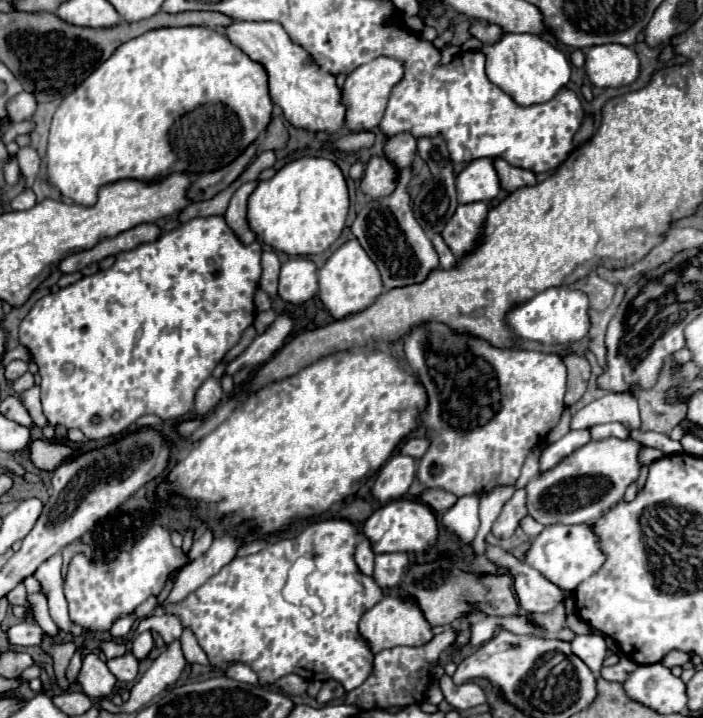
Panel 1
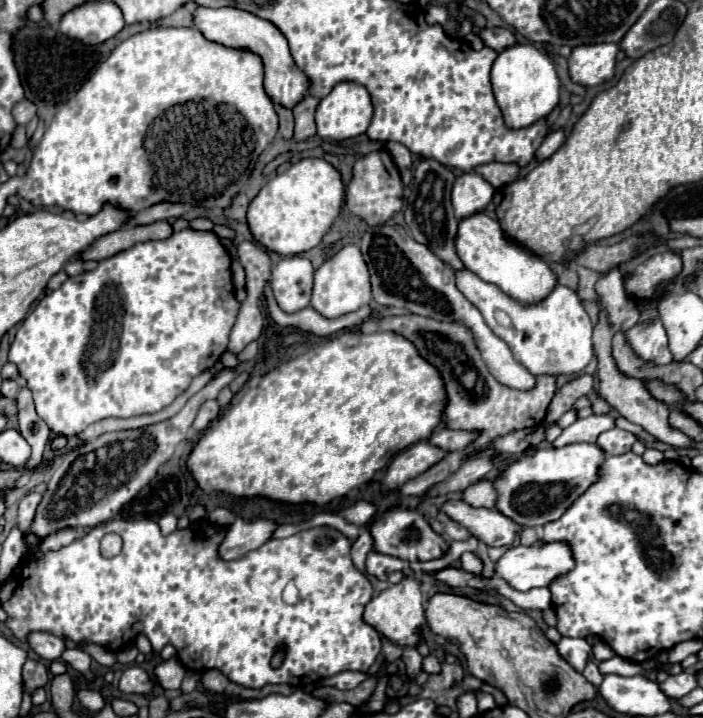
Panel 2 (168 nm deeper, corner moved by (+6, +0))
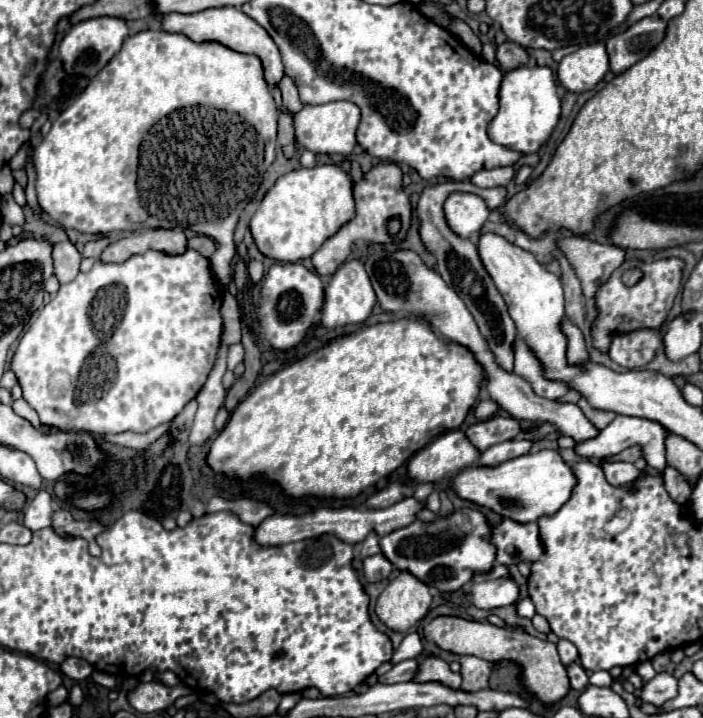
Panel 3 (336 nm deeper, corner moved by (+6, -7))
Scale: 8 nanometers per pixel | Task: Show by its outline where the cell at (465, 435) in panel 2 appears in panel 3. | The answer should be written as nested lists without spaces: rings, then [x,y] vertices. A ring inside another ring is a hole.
[[[492,417],[488,421],[480,421],[470,425],[464,435],[468,437],[468,441],[482,453],[488,447],[502,443],[502,441],[510,441],[520,433],[520,425],[516,419],[512,417]]]

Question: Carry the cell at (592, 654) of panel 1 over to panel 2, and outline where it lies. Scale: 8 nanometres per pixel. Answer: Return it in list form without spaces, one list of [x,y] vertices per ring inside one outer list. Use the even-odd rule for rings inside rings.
[[[562,638],[558,644],[556,644],[560,656],[578,672],[584,670],[590,654],[592,654],[592,648],[590,644],[584,640],[584,638]]]

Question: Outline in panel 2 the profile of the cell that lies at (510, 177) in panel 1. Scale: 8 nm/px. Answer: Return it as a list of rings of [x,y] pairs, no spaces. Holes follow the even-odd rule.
[[[492,162],[492,164],[484,164],[484,166],[478,166],[474,172],[478,172],[486,182],[490,182],[494,188],[500,188],[504,184],[510,184],[518,178],[518,166],[516,164],[498,164],[498,162]]]

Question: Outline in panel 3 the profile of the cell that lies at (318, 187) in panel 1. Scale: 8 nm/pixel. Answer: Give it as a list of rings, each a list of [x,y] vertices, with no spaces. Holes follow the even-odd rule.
[[[336,165],[294,169],[272,185],[250,221],[258,251],[276,261],[300,261],[312,257],[320,245],[352,219],[352,179]]]

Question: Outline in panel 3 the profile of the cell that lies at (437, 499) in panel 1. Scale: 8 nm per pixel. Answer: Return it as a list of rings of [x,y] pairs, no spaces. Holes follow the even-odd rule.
[[[508,517],[492,525],[490,543],[496,547],[496,561],[502,565],[536,561],[544,553],[538,539],[538,525],[520,525]]]

